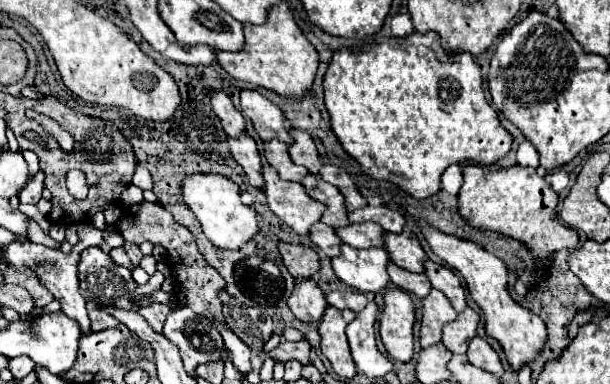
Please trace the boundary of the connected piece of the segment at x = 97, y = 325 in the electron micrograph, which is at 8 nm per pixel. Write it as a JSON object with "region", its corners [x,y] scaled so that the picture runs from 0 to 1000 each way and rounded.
{"region":[[[151,789],[144,794],[144,820],[148,820],[148,857],[151,862],[170,862],[170,857],[184,857],[184,852],[190,852],[193,841],[190,841],[190,831],[184,831],[177,815],[170,815],[167,805],[161,805],[161,799],[154,799]]]}

